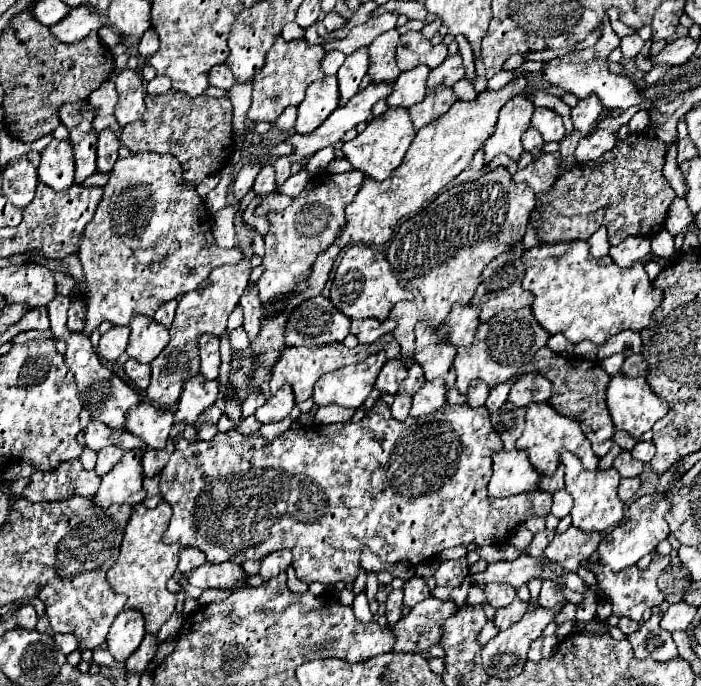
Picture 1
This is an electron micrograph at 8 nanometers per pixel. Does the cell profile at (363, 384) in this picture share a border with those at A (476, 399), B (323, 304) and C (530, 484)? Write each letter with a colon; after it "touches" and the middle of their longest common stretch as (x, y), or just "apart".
A: apart
B: apart
C: apart

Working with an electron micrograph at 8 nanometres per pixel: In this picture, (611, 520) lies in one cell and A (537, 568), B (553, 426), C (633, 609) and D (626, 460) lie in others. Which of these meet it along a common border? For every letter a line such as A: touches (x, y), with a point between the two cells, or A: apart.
A: apart
B: touches (576, 456)
C: apart
D: touches (617, 470)

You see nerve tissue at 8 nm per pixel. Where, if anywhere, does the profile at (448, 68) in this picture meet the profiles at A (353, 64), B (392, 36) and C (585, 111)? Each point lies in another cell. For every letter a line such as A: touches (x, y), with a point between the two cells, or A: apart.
A: apart
B: apart
C: apart

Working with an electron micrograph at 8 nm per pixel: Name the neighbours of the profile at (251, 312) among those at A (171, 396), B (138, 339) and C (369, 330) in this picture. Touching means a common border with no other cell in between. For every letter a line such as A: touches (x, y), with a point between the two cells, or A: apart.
A: touches (243, 292)
B: apart
C: apart

